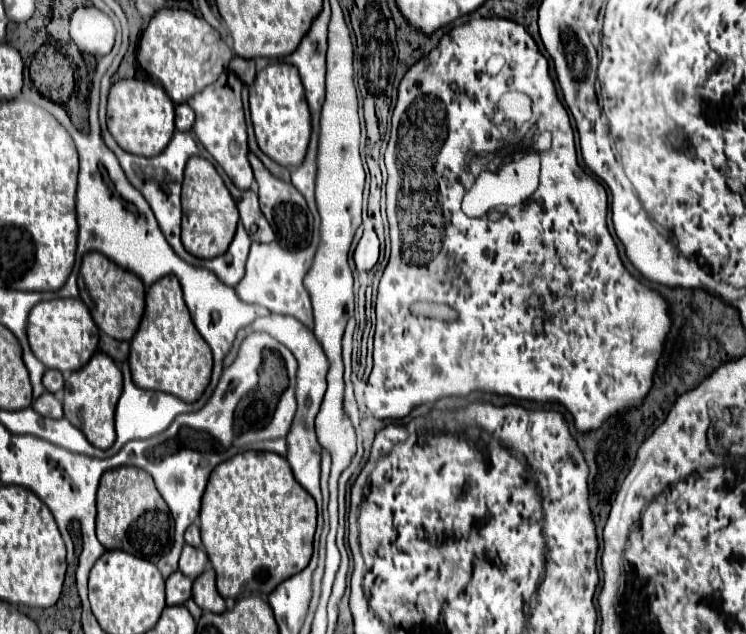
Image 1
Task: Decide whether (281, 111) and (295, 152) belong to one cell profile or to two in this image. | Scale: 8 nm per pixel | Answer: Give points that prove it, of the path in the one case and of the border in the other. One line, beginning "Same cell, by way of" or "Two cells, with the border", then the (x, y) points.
Same cell, by way of (303, 130), (298, 149)

